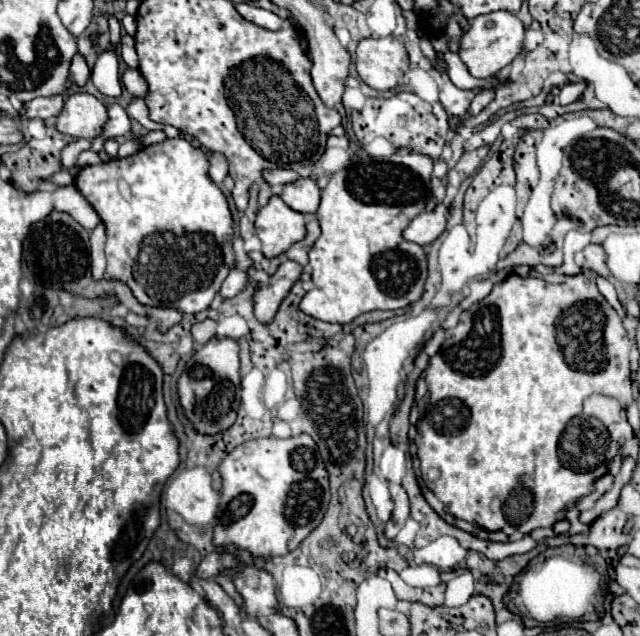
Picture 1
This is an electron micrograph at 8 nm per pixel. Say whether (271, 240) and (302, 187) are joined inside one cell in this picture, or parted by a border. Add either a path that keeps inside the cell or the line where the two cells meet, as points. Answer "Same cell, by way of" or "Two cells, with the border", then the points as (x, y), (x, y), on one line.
Two cells, with the border (279, 193), (282, 201), (288, 207), (292, 207), (292, 209), (305, 214)

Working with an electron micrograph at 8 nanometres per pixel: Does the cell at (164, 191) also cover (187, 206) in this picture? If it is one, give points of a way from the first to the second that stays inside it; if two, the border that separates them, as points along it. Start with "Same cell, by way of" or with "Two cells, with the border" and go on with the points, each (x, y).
Same cell, by way of (177, 198)

